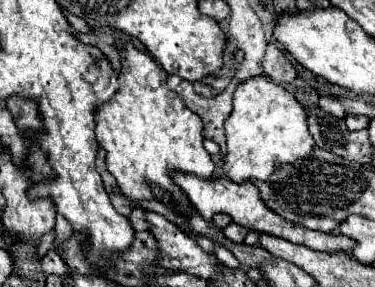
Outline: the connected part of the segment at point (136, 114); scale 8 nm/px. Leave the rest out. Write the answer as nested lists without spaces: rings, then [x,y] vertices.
[[[117,41],[115,49],[121,55],[119,89],[95,111],[95,135],[107,151],[107,169],[117,179],[125,197],[153,199],[149,183],[157,183],[171,191],[183,209],[189,209],[187,195],[171,181],[171,171],[191,173],[209,179],[215,171],[211,155],[203,149],[203,123],[181,103],[179,95],[167,87],[167,73],[133,43]]]

